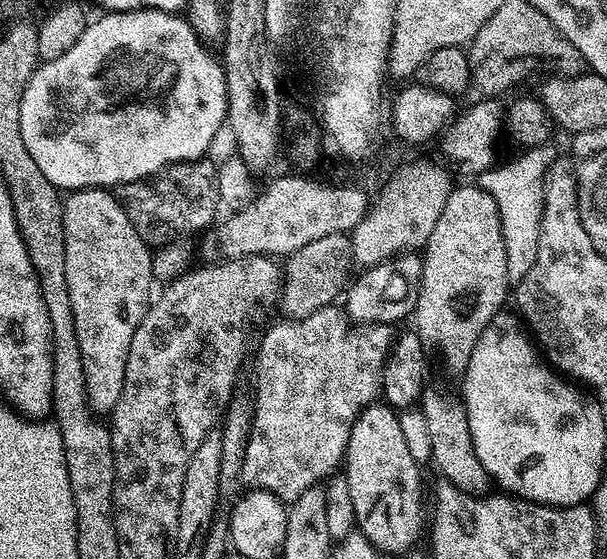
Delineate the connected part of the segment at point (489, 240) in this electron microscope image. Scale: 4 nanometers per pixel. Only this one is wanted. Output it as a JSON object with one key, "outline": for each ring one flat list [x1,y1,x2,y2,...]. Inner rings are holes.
{"outline":[[477,184,461,186,450,191,448,204,444,204,444,212,440,212,440,220,436,220,436,228,432,228,432,236,428,236,421,251,422,279,412,315,413,329,418,331,423,347,430,352,435,350,443,368,451,370,455,376,461,375,468,368,472,348,476,348,480,332,488,328,497,314,503,313,505,306,502,305,508,302,512,290,508,276,508,252,504,248,504,232,496,200]]}

